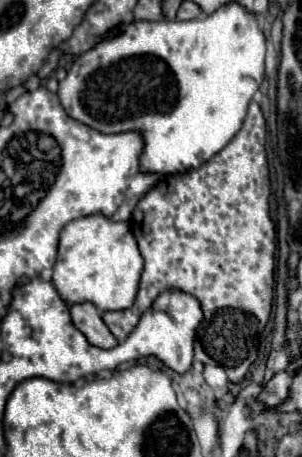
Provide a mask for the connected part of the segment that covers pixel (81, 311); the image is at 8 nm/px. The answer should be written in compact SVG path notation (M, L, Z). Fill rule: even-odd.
M80 302L70 306L72 322L74 326L86 336L86 340L96 348L114 348L118 340L112 336L112 332L106 328L106 324L100 318L100 310L92 302Z

